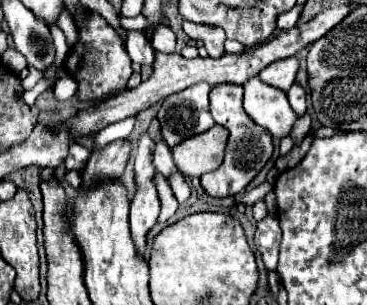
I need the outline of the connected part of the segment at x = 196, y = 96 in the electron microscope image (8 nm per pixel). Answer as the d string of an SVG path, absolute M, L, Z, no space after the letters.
M208 83L192 85L162 101L156 119L160 121L160 133L168 147L176 147L184 139L204 133L214 125L208 109L208 93Z

